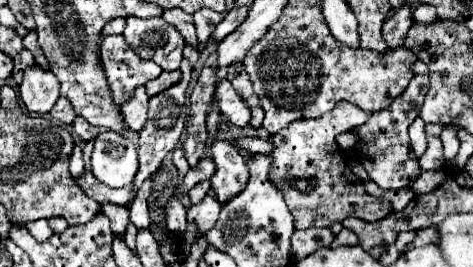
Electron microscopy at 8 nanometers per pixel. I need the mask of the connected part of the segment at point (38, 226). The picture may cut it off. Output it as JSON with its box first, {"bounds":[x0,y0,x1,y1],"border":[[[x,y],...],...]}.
{"bounds":[25,219,53,243],"border":[[[37,219],[37,221],[33,221],[33,223],[25,225],[25,227],[29,229],[29,233],[31,233],[39,243],[43,243],[47,235],[53,235],[53,231],[51,231],[47,219]]]}

